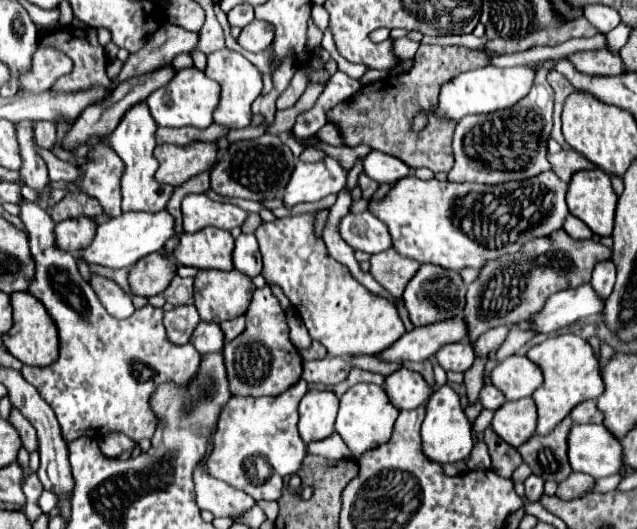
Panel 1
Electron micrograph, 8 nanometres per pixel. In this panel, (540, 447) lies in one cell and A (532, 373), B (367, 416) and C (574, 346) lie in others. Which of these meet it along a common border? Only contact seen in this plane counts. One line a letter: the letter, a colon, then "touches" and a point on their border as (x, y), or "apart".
A: apart
B: apart
C: touches (553, 429)

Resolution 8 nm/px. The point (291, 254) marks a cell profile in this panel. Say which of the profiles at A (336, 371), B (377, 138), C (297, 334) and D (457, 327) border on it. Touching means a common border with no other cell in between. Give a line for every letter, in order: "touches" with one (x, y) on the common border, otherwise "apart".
A: touches (338, 356)
B: apart
C: touches (304, 325)
D: touches (392, 344)

